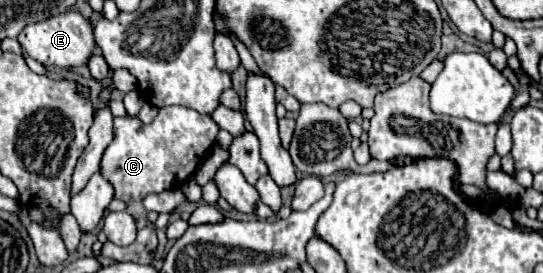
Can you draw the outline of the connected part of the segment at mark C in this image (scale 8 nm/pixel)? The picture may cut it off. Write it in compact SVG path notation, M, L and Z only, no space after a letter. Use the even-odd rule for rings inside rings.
M161 107L153 123L145 125L137 117L115 117L113 141L105 149L101 171L115 187L115 197L131 203L149 193L161 193L183 185L199 167L215 143L219 125L211 115L199 115L189 107Z

